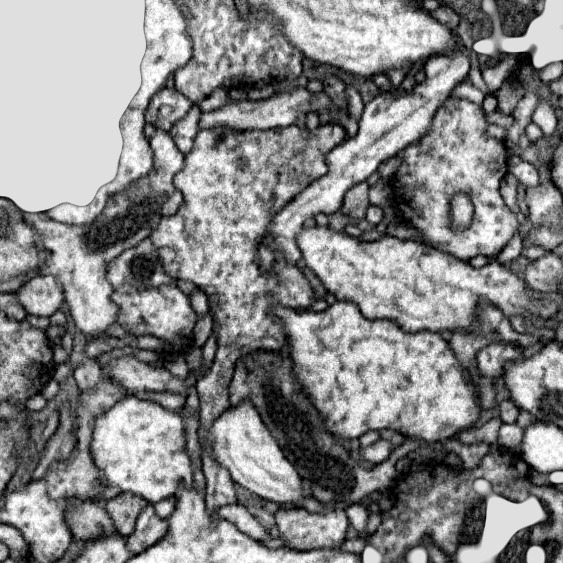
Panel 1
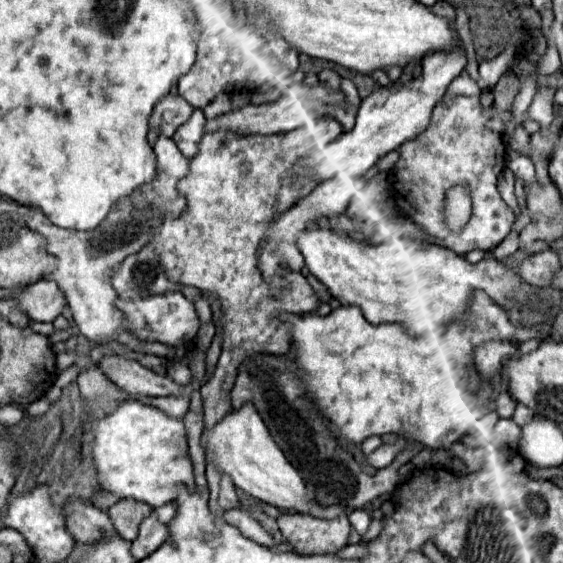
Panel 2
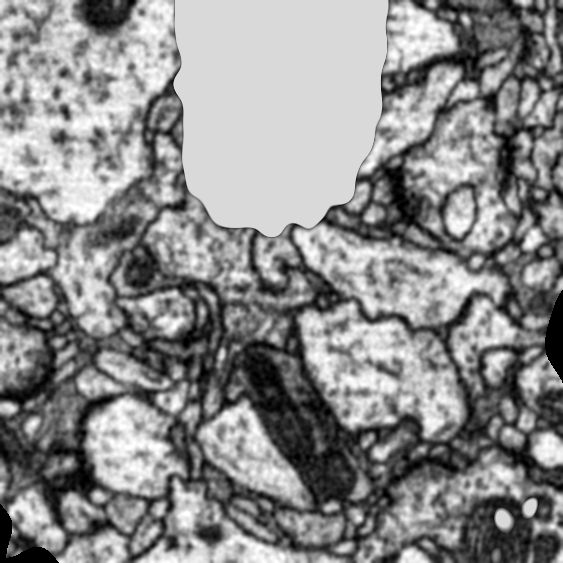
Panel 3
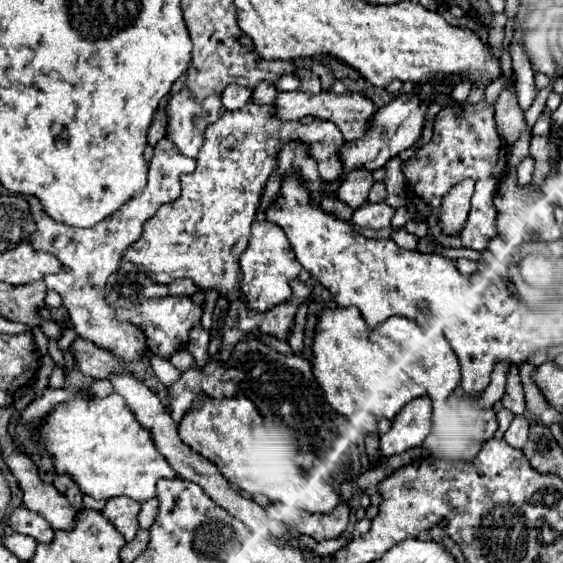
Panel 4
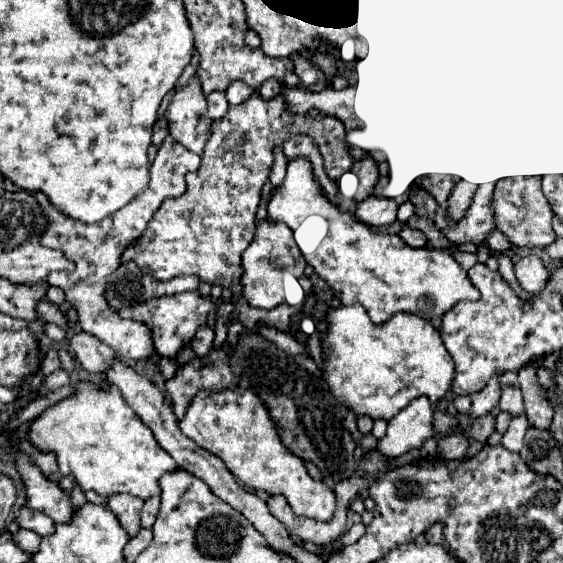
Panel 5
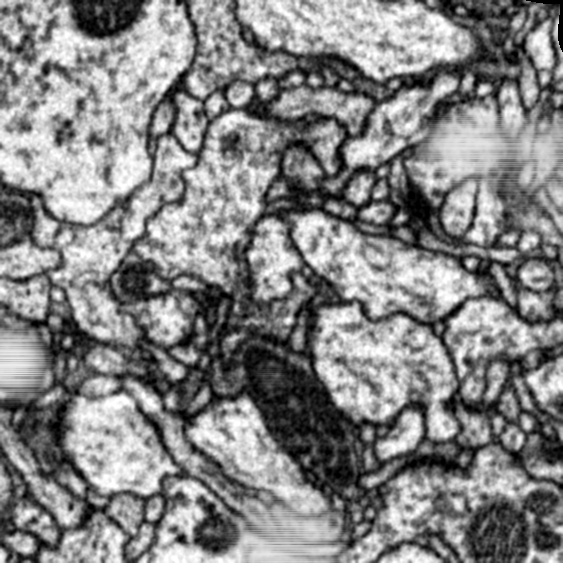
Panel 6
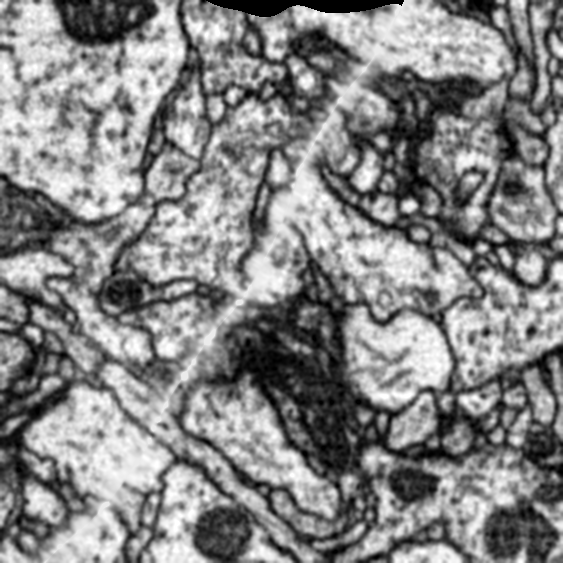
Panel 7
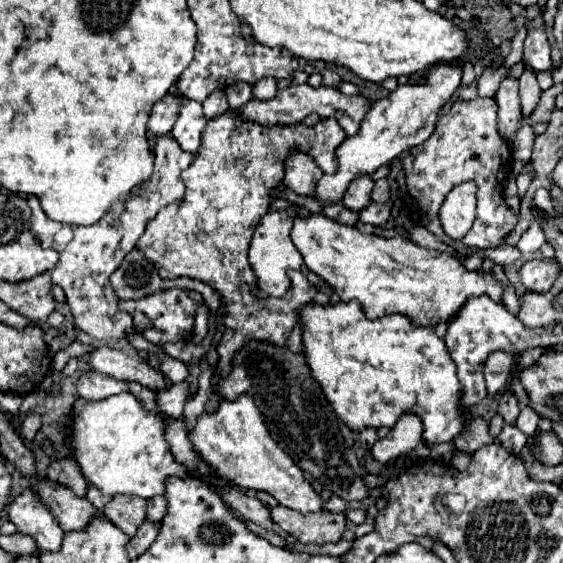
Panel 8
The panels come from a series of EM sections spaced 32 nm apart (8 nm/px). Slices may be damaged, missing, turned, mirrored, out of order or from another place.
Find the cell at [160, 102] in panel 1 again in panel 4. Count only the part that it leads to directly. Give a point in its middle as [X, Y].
[157, 130]

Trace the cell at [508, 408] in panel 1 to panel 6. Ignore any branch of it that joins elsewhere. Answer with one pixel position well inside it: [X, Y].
[508, 405]

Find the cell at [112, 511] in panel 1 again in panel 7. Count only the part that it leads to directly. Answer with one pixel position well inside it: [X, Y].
[127, 502]

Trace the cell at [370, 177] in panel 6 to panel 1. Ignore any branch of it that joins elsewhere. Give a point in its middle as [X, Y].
[356, 202]

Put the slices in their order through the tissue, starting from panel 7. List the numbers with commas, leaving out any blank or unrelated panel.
7, 5, 4, 6, 8, 3, 2, 1

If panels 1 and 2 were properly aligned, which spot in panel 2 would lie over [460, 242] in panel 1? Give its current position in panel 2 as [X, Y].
[457, 237]

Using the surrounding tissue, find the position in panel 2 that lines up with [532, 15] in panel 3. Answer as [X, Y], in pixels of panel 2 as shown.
[529, 10]

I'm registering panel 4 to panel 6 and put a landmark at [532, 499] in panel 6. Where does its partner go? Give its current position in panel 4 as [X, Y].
[536, 495]

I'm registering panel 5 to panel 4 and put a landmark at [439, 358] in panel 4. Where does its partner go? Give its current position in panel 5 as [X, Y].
[435, 362]

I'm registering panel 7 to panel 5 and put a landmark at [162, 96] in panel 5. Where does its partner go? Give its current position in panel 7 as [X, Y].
[159, 100]

